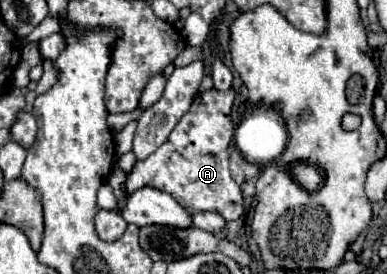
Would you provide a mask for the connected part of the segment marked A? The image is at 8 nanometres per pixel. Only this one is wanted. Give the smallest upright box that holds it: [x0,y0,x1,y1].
[126,89,244,221]

